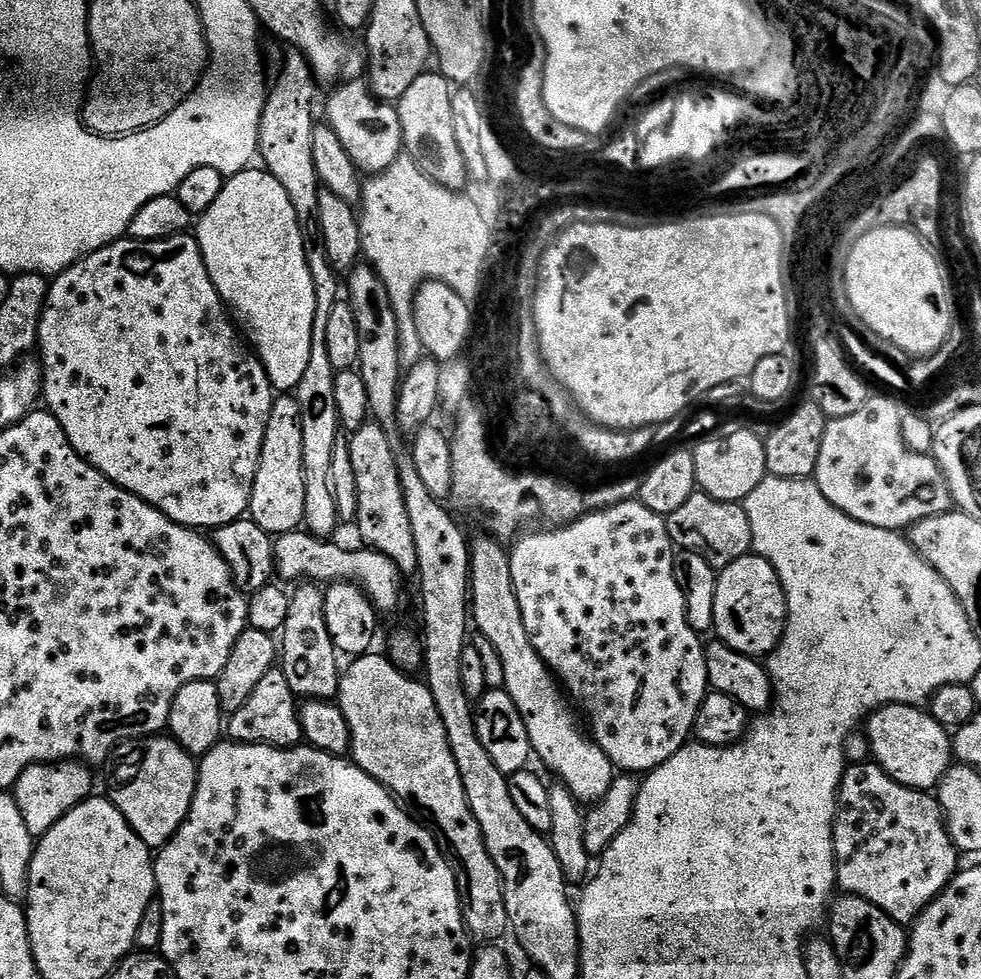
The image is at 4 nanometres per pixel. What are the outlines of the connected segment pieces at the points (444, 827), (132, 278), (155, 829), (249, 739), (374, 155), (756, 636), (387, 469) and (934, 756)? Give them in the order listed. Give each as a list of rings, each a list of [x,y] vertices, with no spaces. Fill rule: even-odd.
[[[376,655],[355,657],[349,663],[352,665],[343,669],[340,678],[338,703],[350,726],[351,759],[362,771],[374,777],[379,784],[383,784],[401,805],[431,832],[436,845],[444,853],[456,875],[460,908],[464,911],[464,925],[469,933],[475,939],[477,936],[478,939],[484,940],[480,942],[500,942],[504,932],[506,936],[510,928],[504,887],[500,881],[498,866],[494,866],[494,858],[490,858],[486,842],[482,838],[482,830],[470,810],[470,802],[462,786],[462,774],[458,774],[458,762],[454,762],[454,754],[450,754],[446,726],[442,726],[438,706],[434,706],[434,694],[430,694],[427,683],[420,681],[419,684],[409,673],[401,672],[387,655]]]
[[[195,235],[168,236],[165,240],[115,240],[110,246],[82,257],[78,263],[61,272],[48,286],[48,297],[40,323],[38,361],[43,368],[42,400],[47,411],[58,418],[74,451],[110,482],[142,498],[166,514],[166,518],[187,528],[215,530],[241,519],[249,511],[274,389],[259,356],[245,343],[237,325],[230,319],[230,313],[206,270],[206,262]]]
[[[168,734],[133,740],[119,749],[115,760],[110,793],[112,804],[118,806],[145,846],[153,850],[163,848],[188,817],[196,793],[197,761]]]
[[[273,670],[266,674],[257,684],[251,685],[252,693],[248,696],[248,701],[237,710],[231,713],[226,724],[226,732],[233,741],[241,744],[269,744],[272,748],[295,748],[301,743],[302,733],[300,730],[300,713],[298,711],[298,697],[290,690],[290,682],[286,682],[286,674],[279,670]]]
[[[363,79],[341,83],[328,100],[326,123],[334,130],[342,146],[361,173],[379,174],[401,159],[404,139],[399,111],[391,103],[378,100]]]
[[[749,554],[730,562],[730,566],[719,569],[714,594],[714,636],[717,641],[738,654],[753,658],[767,658],[780,644],[784,637],[784,627],[788,621],[786,594],[782,582],[766,562],[766,558]]]
[[[375,422],[363,424],[358,431],[351,433],[348,449],[350,463],[354,466],[354,478],[358,482],[358,514],[354,524],[355,527],[360,527],[360,536],[364,539],[361,541],[372,551],[381,552],[386,558],[390,558],[390,562],[398,566],[402,574],[415,573],[418,566],[418,546],[414,546],[414,530],[410,530],[410,514],[406,514],[406,502],[400,481],[400,465],[396,462],[397,449],[390,446],[390,438]]]
[[[887,704],[868,717],[867,728],[871,759],[902,786],[935,789],[954,763],[949,729],[943,728],[923,707]]]

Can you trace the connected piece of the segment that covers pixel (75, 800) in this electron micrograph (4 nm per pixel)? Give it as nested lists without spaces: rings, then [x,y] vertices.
[[[53,762],[35,764],[20,775],[14,795],[22,816],[35,838],[45,836],[70,809],[87,800],[92,788],[92,776],[89,769],[80,762]]]

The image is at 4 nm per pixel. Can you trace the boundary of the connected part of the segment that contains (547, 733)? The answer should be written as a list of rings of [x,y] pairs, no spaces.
[[[488,534],[483,535],[477,540],[473,539],[470,544],[470,616],[474,621],[475,631],[493,644],[498,658],[501,659],[505,671],[503,691],[510,694],[514,706],[518,706],[518,714],[522,714],[522,722],[526,722],[526,734],[532,743],[535,759],[540,759],[576,800],[600,800],[606,790],[610,790],[614,779],[612,760],[596,745],[595,740],[580,733],[580,728],[576,725],[577,713],[569,697],[562,691],[551,670],[544,665],[538,650],[534,650],[526,634],[522,610],[518,606],[510,574],[509,553],[499,539]]]

